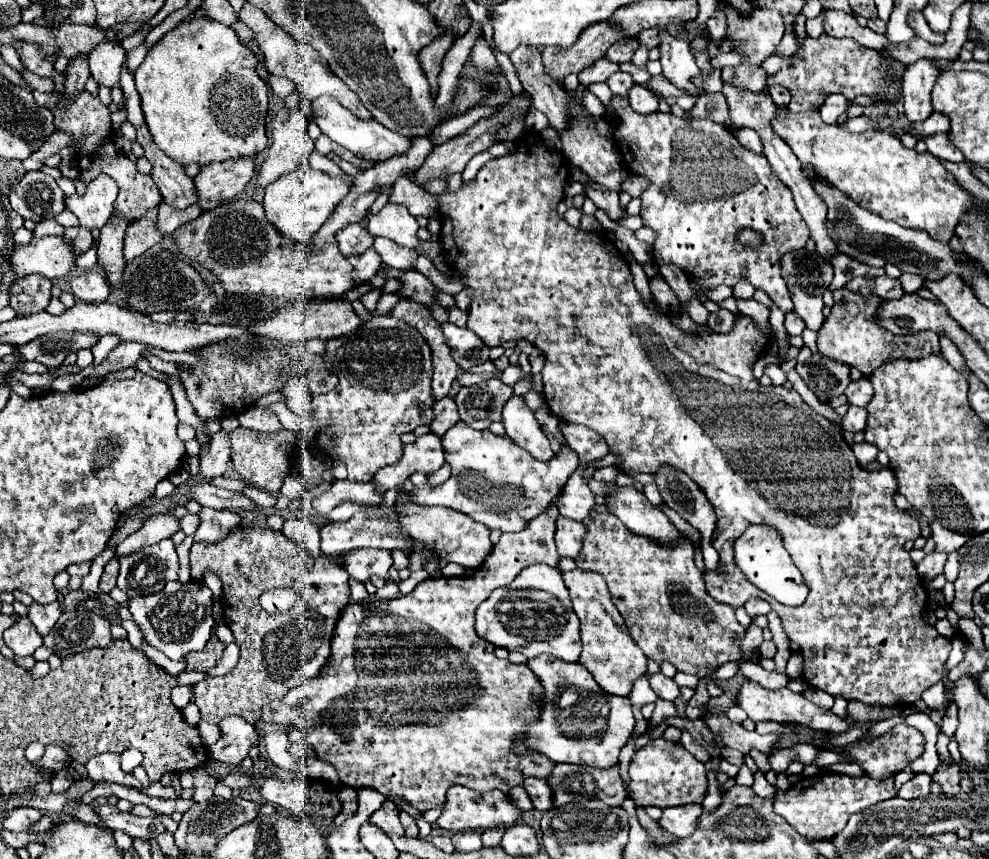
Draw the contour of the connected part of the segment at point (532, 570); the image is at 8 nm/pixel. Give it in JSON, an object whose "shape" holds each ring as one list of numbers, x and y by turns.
{"shape":[[548,565,526,567,510,587,492,591,476,611,476,631,494,647,520,651,528,659,548,653,566,663,576,663,582,651,578,615,568,601,560,571]]}

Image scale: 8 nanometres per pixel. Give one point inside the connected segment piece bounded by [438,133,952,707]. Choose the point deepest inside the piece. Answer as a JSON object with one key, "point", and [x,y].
{"point":[657,394]}

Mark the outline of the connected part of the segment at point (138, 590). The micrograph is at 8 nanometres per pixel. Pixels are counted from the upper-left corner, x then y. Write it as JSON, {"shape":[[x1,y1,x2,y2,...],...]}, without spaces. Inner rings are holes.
{"shape":[[170,539,120,557,118,587,128,599,158,593,174,579,178,579,178,555]]}

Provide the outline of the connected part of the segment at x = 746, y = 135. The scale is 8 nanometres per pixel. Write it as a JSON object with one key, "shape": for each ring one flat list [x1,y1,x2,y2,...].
{"shape":[[744,127,744,129,740,129,740,131,736,133,736,137,738,137,738,141,740,141,746,149,750,149,750,151,754,151,754,153,762,153,760,135,758,135,754,129]]}

